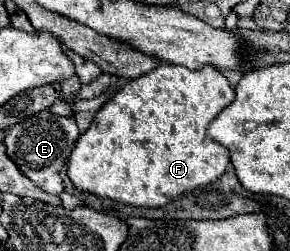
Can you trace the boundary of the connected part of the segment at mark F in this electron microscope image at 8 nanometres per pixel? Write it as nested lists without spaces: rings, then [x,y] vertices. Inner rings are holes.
[[[161,63],[153,71],[127,81],[97,111],[91,127],[79,135],[75,143],[69,157],[67,177],[77,191],[91,193],[99,199],[149,209],[163,207],[167,201],[175,201],[195,187],[209,185],[225,173],[229,165],[229,151],[207,137],[207,125],[233,99],[235,91],[229,87],[229,81],[221,71],[213,71],[213,67],[207,67],[205,71],[189,71],[181,65]]]

